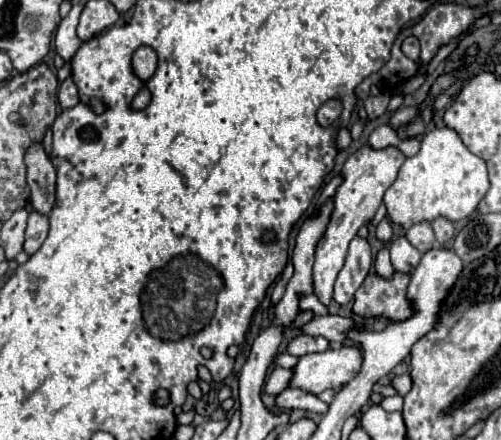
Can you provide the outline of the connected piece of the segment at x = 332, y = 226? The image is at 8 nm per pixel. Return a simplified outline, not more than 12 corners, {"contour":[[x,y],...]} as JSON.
{"contour":[[361,147],[341,169],[315,247],[313,293],[333,301],[347,247],[373,219],[405,155]]}

